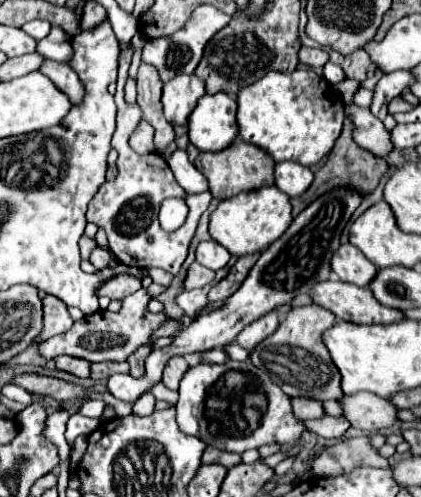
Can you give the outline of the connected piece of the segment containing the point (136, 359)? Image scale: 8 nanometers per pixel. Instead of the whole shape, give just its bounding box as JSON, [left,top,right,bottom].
[128,347,150,377]

